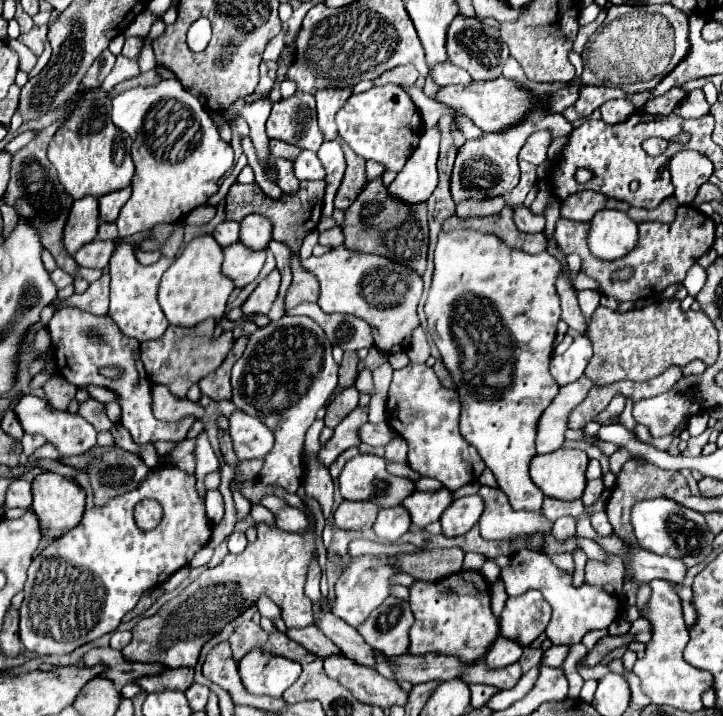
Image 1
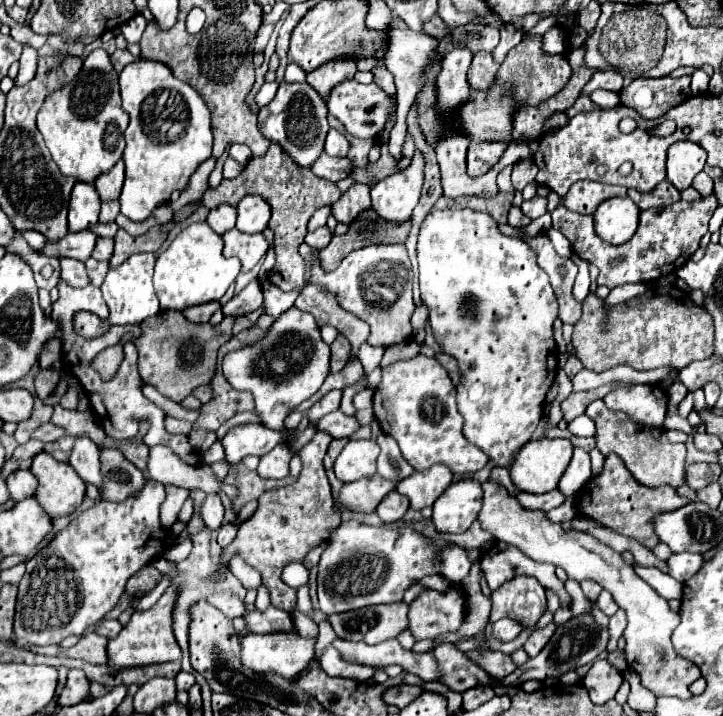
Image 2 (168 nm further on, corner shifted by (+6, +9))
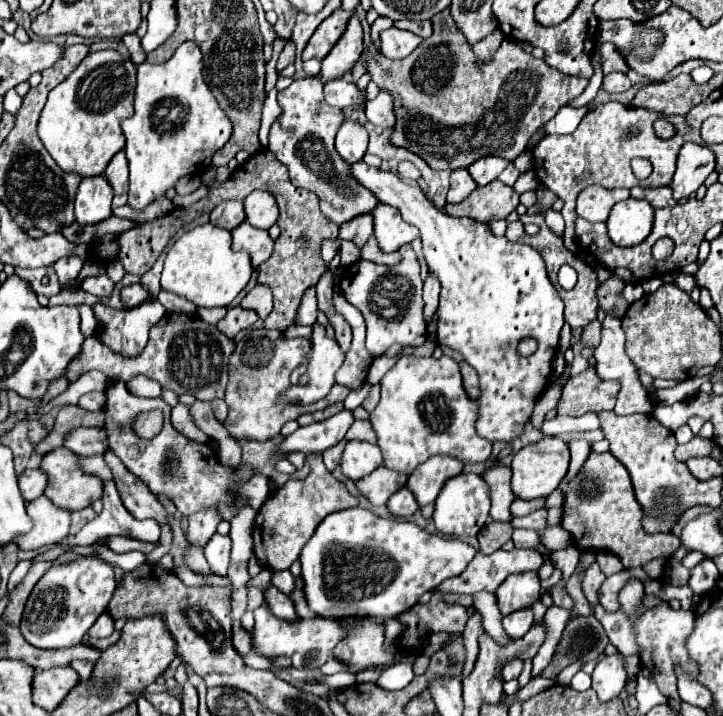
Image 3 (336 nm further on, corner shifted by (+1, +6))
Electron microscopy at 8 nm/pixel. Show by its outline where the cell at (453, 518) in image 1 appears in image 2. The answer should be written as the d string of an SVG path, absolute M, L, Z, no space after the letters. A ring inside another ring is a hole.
M456 479L434 503L432 523L440 533L462 533L478 517L482 489L474 479Z

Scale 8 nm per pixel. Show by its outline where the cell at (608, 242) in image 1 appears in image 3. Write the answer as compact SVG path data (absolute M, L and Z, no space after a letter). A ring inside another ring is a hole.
M627 198L613 206L607 220L609 236L617 246L633 246L643 242L653 228L655 210L647 200Z

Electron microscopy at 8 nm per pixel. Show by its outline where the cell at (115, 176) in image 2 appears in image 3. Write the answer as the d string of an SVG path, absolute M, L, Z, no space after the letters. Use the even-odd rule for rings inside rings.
M123 150L117 152L113 156L113 160L109 162L109 166L105 168L105 178L113 186L115 194L127 192L127 186L129 186L129 170L127 170L127 158L125 158L125 152Z

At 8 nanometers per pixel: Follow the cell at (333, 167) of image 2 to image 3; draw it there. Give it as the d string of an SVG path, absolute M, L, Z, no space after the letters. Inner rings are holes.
M355 162L351 166L351 174L357 182L369 188L379 202L395 206L405 222L417 226L421 230L423 240L423 254L429 266L429 272L439 278L441 282L441 302L439 302L439 330L437 342L457 350L467 364L471 364L481 382L481 398L479 398L479 422L477 432L487 438L489 442L503 440L513 442L521 432L523 424L531 418L533 406L539 394L545 390L551 378L551 360L559 350L559 330L563 326L563 302L549 282L545 262L541 254L527 246L509 242L505 236L495 236L487 224L475 222L471 218L453 218L437 210L421 192L419 186L405 184L397 174L371 168L365 162ZM523 338L535 338L537 350L533 356L523 358L517 354L517 344Z

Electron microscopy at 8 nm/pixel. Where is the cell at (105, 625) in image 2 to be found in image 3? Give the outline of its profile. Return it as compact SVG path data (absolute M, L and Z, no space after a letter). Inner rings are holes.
M105 612L91 628L89 628L89 636L91 638L107 638L113 634L113 618Z

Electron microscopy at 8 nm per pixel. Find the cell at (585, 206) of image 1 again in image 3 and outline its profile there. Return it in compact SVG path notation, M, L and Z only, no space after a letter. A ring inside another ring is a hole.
M587 186L577 198L577 214L589 222L607 222L611 208L629 198L629 190L607 190L601 186Z

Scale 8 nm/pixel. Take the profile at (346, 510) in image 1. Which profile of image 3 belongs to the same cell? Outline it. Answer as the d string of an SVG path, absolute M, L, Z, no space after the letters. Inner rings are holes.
M379 466L369 476L357 480L357 488L363 496L369 498L373 506L383 506L391 494L395 494L399 488L405 486L405 482L407 482L407 474Z

